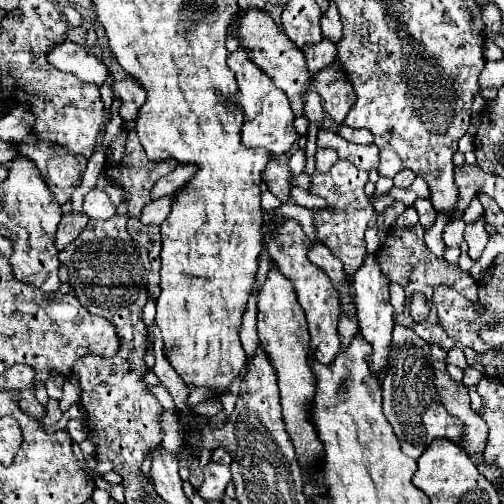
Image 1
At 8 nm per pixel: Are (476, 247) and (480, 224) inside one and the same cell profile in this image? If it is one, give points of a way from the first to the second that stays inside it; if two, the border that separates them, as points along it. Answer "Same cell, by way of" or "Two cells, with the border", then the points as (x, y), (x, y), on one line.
Same cell, by way of (473, 236)

